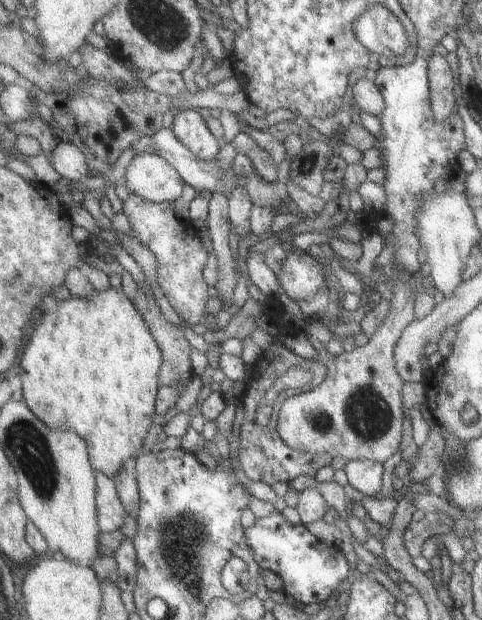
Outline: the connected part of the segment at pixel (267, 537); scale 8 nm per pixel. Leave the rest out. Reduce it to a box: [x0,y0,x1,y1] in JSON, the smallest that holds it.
[247,512,353,603]

